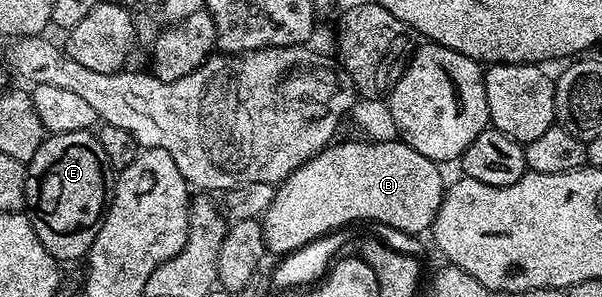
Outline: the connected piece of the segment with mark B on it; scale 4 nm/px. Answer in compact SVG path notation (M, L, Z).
M364 141L365 143L340 143L324 147L299 169L295 169L274 190L273 200L263 216L265 246L270 252L288 253L306 247L314 239L336 232L336 227L353 223L356 219L371 219L374 224L393 226L407 234L420 236L432 228L439 213L441 198L447 190L446 180L441 180L442 168L432 163L423 153L415 153L400 141Z

